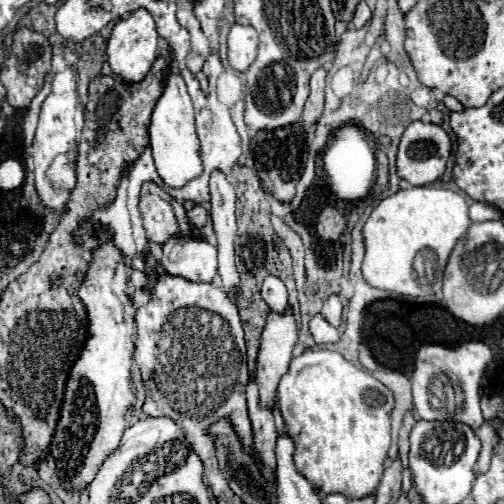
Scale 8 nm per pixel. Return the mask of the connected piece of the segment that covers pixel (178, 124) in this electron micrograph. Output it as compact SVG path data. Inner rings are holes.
M168 67L168 73L164 75L162 97L158 99L158 103L154 107L148 135L150 135L150 147L152 147L152 157L154 157L156 169L166 185L180 187L202 173L202 163L200 163L200 155L198 155L200 145L198 145L198 137L196 137L196 129L194 129L192 101L186 91L186 83L184 83L182 75L172 67Z

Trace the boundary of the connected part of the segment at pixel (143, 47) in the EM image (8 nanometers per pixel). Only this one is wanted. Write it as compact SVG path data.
M138 9L136 13L130 13L126 19L120 19L112 35L108 39L108 63L114 71L114 75L122 77L126 83L138 83L146 77L146 73L152 69L156 57L158 57L158 33L156 25L146 9Z

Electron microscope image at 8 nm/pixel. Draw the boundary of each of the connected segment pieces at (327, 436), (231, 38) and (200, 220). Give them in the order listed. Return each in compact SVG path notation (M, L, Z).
M310 349L294 357L288 373L282 377L278 407L286 421L286 433L296 445L296 469L312 485L318 485L322 493L342 493L350 499L360 499L376 491L390 447L390 411L394 407L392 393L376 377L346 361L336 351Z
M234 23L228 33L228 61L238 73L248 71L258 51L258 33L252 27Z
M196 205L192 211L190 211L190 221L196 225L196 227L204 227L204 223L206 223L206 217L208 217L208 211L206 211L206 207L204 205Z

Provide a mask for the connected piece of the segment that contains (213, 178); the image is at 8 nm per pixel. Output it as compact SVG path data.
M222 171L210 175L210 215L218 237L218 275L226 293L234 293L240 285L234 265L234 237L236 237L236 195L234 187Z

